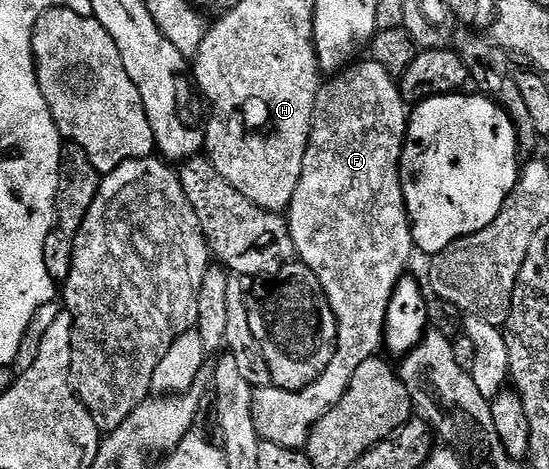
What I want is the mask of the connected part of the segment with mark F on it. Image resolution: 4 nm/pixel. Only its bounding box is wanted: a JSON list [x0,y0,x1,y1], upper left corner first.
[254,60,414,450]

